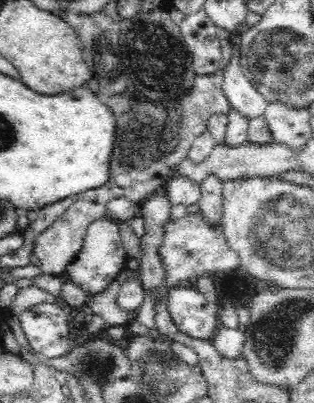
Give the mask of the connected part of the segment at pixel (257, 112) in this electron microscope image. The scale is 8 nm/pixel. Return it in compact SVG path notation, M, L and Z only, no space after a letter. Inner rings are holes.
M236 39L233 43L233 56L225 68L222 88L230 101L232 110L252 120L260 116L267 108L267 100L263 94L246 78L241 66L241 46Z

